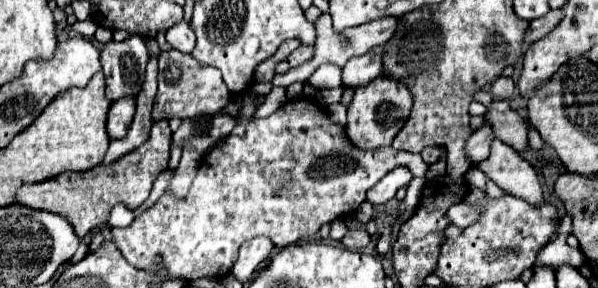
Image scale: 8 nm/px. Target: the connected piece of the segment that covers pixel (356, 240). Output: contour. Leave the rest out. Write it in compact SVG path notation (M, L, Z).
M349 230L343 238L341 238L341 244L347 248L347 250L359 250L359 248L365 248L369 244L369 234L365 230Z

